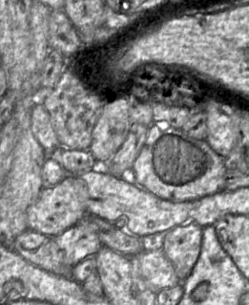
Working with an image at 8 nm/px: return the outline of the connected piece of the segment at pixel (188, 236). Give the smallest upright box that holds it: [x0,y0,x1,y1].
[161,223,203,281]

